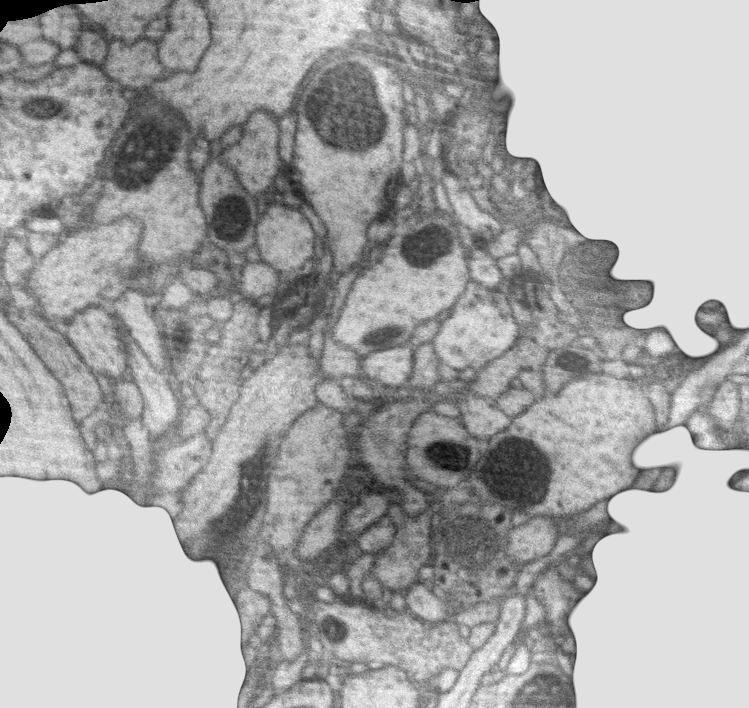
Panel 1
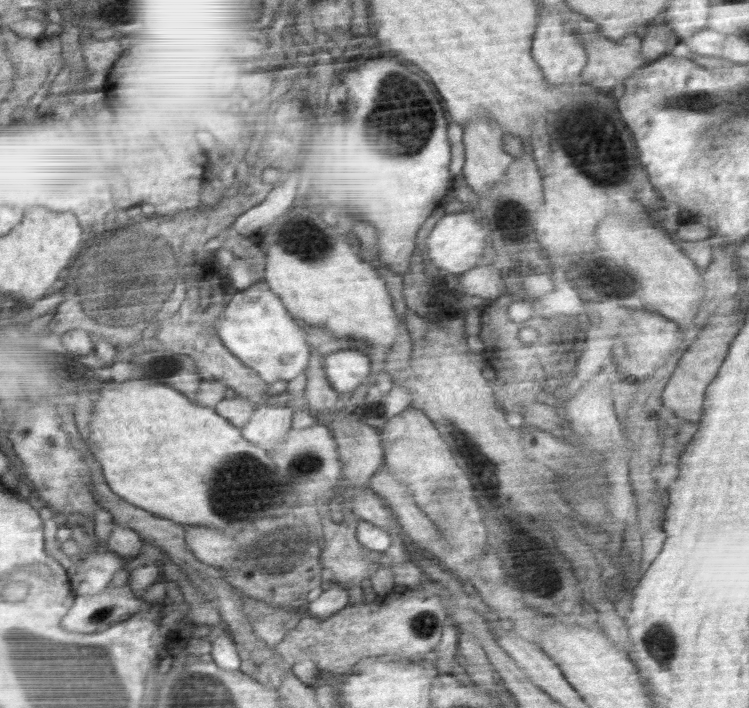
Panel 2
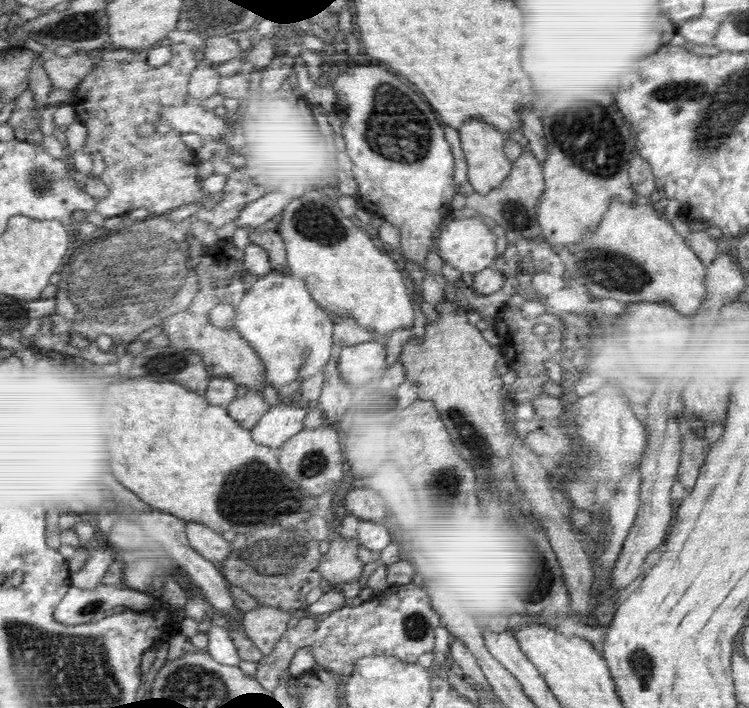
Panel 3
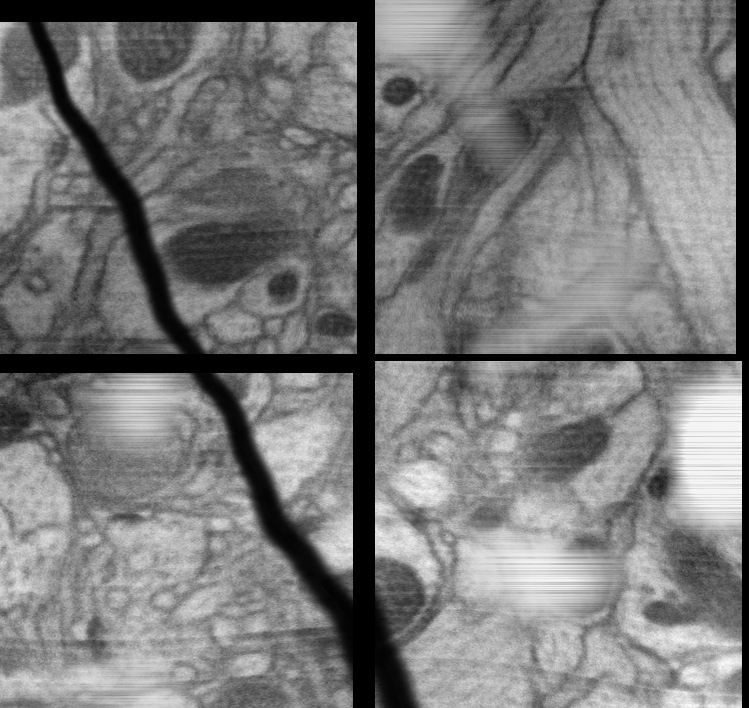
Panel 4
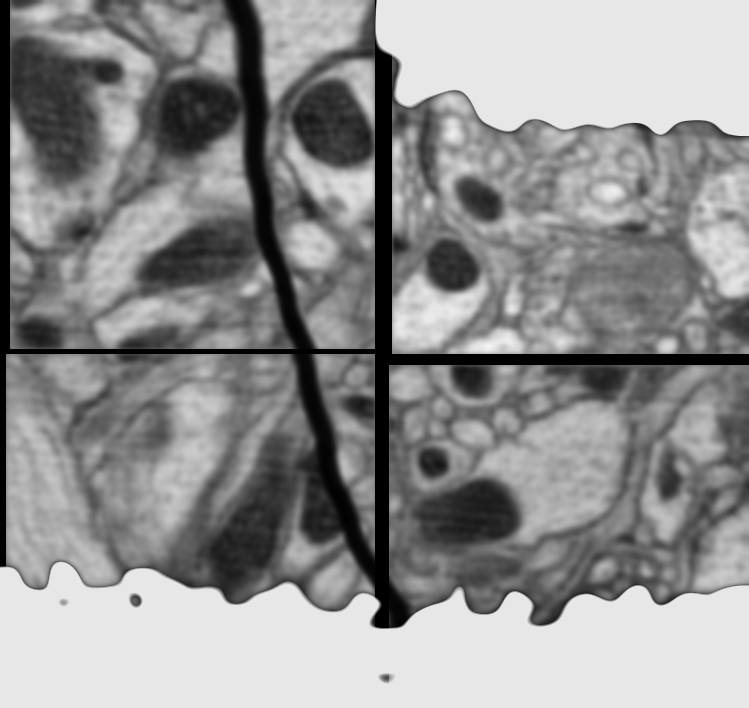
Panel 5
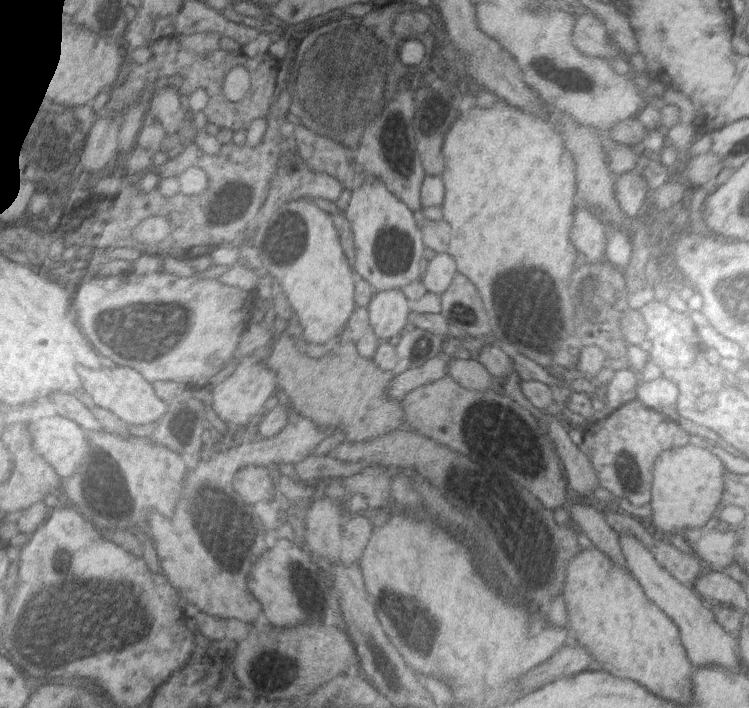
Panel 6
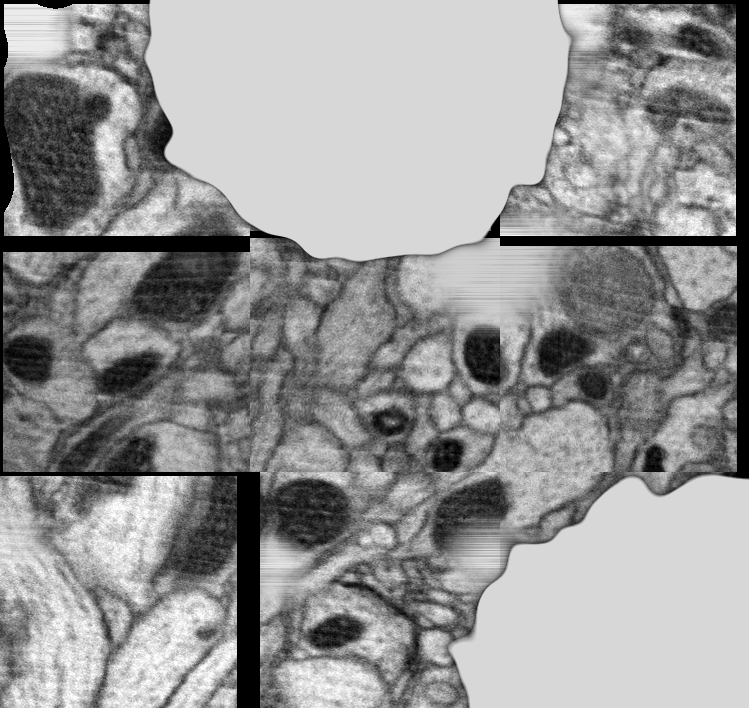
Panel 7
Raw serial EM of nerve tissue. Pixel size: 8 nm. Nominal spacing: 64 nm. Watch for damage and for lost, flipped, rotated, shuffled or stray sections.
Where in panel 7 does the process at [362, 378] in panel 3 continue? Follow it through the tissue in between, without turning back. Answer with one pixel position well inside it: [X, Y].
[430, 365]

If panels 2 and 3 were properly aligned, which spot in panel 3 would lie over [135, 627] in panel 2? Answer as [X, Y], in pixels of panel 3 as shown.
[131, 618]

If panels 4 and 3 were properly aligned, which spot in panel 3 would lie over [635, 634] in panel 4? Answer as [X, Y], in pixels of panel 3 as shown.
[635, 74]

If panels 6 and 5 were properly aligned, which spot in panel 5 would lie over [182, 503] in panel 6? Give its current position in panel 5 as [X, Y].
[224, 201]

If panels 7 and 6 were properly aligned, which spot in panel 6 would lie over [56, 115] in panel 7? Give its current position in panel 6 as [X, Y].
[57, 609]

